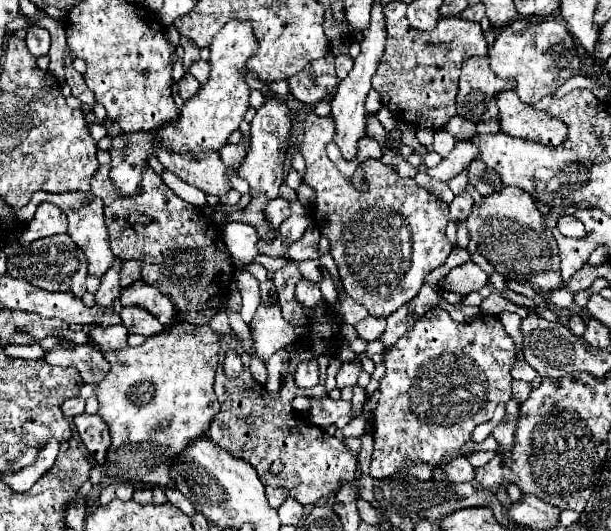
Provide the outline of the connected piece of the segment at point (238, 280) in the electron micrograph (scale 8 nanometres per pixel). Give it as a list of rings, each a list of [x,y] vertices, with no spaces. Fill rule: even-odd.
[[[239,273],[235,277],[235,285],[237,285],[237,291],[243,297],[241,317],[249,325],[251,319],[253,319],[253,313],[257,311],[257,305],[261,305],[261,297],[259,297],[259,289],[257,289],[259,281],[251,273]]]

